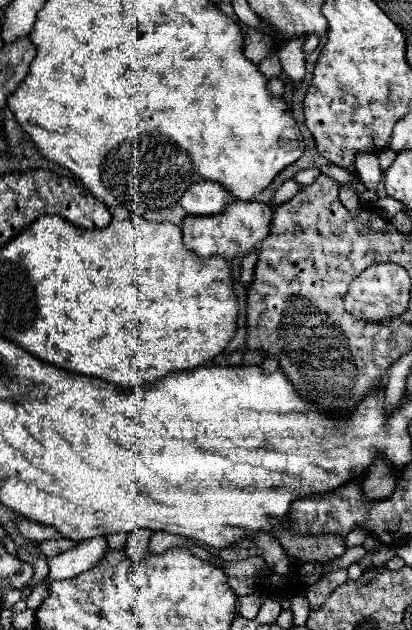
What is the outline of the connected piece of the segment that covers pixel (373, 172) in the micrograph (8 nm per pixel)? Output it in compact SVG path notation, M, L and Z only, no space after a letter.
M359 152L355 156L355 170L357 170L359 180L365 184L365 188L371 192L377 192L377 186L381 180L377 156L373 152Z

